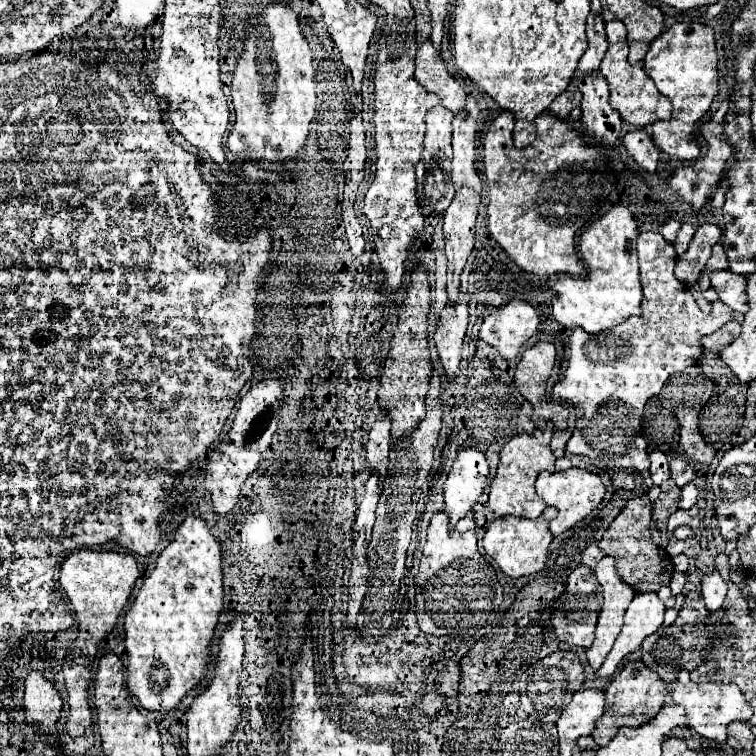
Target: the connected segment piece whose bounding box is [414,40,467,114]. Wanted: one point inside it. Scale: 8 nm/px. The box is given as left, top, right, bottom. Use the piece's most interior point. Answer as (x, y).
(431, 73)

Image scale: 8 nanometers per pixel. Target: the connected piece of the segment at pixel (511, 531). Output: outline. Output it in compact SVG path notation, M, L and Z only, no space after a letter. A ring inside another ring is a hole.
M545 508L545 512L535 520L517 518L517 516L505 516L501 520L495 520L489 524L489 528L483 536L483 548L509 578L537 574L543 570L543 564L547 558L547 548L553 540L551 532L549 532L549 522L555 516L557 516L555 508Z

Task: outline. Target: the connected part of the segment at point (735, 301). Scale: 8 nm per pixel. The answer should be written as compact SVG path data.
M715 270L709 272L711 286L717 290L719 298L735 312L747 312L747 296L745 286L747 278L741 274L735 274L731 270Z

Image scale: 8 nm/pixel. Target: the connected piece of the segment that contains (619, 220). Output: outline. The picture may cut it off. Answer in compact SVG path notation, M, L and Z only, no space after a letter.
M613 206L605 216L593 222L579 236L579 254L587 262L587 276L583 278L561 278L553 286L551 310L559 324L565 328L583 328L589 334L609 330L629 316L639 316L643 288L639 280L639 262L635 250L637 222L625 206Z

